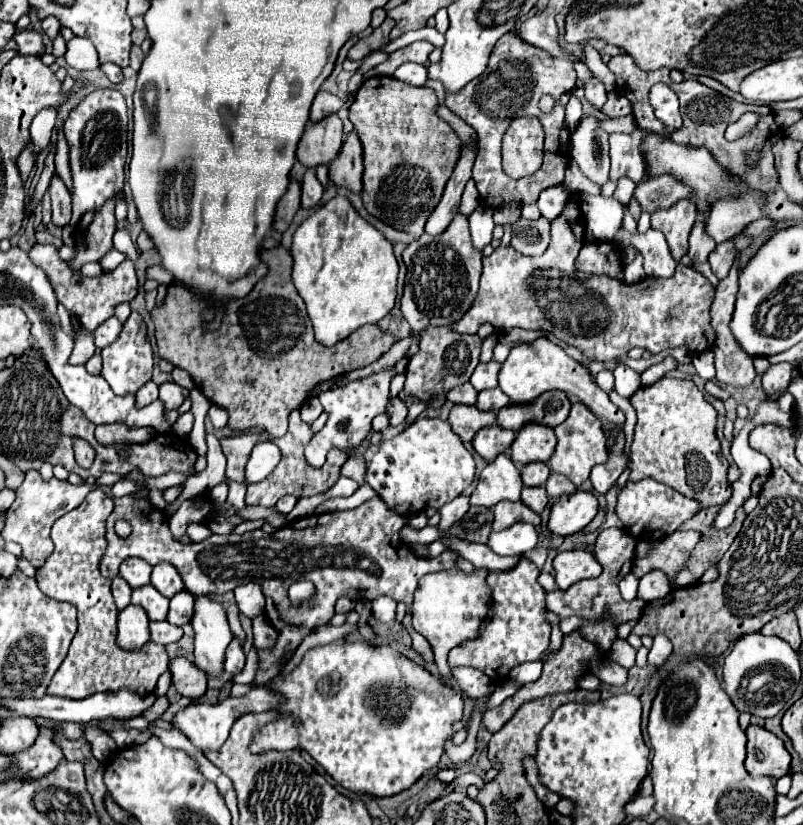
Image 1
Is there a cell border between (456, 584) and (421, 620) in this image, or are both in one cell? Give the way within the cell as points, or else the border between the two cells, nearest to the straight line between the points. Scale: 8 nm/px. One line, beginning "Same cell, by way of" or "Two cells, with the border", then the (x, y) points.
Same cell, by way of (443, 605)

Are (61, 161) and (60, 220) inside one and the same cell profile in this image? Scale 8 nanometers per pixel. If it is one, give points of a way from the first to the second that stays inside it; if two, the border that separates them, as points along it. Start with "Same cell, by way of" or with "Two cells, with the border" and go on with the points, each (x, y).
Two cells, with the border (54, 174), (58, 175), (65, 182), (65, 185), (67, 186), (69, 193), (72, 194)

